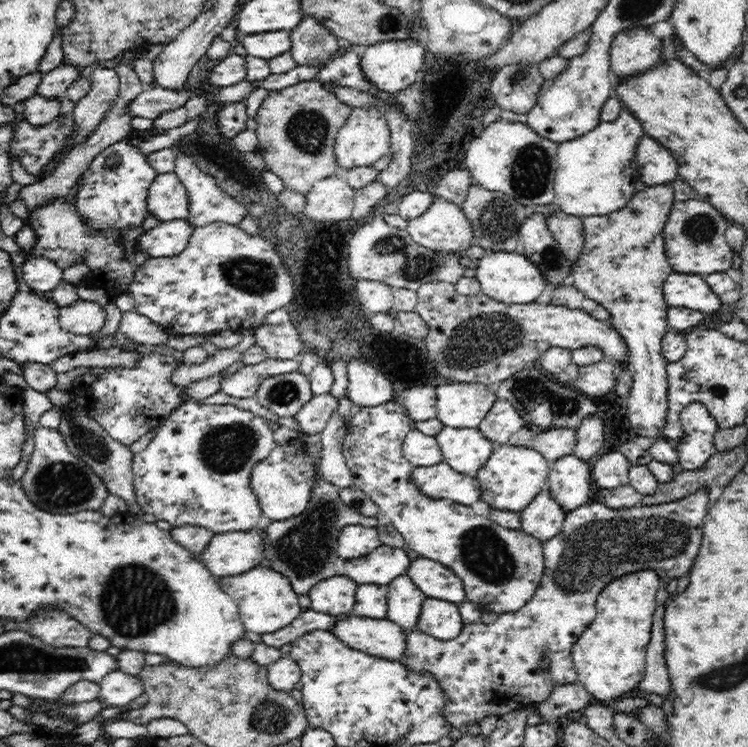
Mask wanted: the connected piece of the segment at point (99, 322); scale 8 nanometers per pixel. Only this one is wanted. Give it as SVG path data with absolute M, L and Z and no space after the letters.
M78 299L59 310L59 325L70 334L93 335L106 322L102 306L90 300Z

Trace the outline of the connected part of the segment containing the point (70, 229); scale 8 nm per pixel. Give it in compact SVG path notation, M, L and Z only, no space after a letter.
M56 198L54 202L36 208L28 213L28 225L34 229L36 245L29 252L28 257L48 257L58 267L65 269L77 261L85 261L93 273L94 280L87 277L87 282L96 287L104 287L108 296L113 299L118 295L128 293L133 282L136 268L132 266L125 252L125 242L130 239L138 239L144 232L142 226L130 226L128 230L93 230L77 213L73 202L64 202L62 198Z

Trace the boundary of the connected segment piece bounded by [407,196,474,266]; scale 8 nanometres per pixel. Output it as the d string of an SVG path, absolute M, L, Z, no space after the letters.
M433 196L430 208L420 214L418 218L409 221L407 231L414 242L432 251L442 251L444 253L460 253L460 263L464 266L470 264L470 258L465 256L466 249L472 245L474 233L469 218L462 212L460 205L448 202L439 196Z

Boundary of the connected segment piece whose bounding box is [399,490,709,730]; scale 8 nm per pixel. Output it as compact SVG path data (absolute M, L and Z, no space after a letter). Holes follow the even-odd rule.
M698 490L698 492L694 492L694 494L690 494L686 498L663 503L662 505L646 507L634 506L630 509L610 509L602 503L590 503L580 506L577 510L572 510L566 514L564 526L560 534L557 534L554 538L550 538L550 541L543 543L544 574L542 575L534 596L522 606L521 610L500 614L494 624L486 625L479 621L465 625L462 627L459 635L449 641L438 640L438 638L434 638L417 628L406 635L406 652L404 652L404 656L400 658L399 662L408 667L409 670L413 670L415 674L428 674L434 679L437 679L447 700L440 717L441 719L445 718L452 727L461 730L465 730L468 726L480 722L485 716L501 717L506 713L520 709L522 706L544 702L544 699L550 696L550 691L554 685L558 683L572 684L578 682L577 670L574 668L573 658L571 657L572 649L578 637L590 626L594 618L596 618L597 607L595 604L597 596L606 585L610 584L610 581L648 569L655 571L658 570L658 568L662 568L662 570L666 571L667 578L680 578L680 576L684 576L684 574L692 568L696 554L698 554L698 548L700 548L702 543L703 520L709 510L708 496L709 490ZM542 660L549 660L549 664L546 668L541 666L540 662L542 662Z

